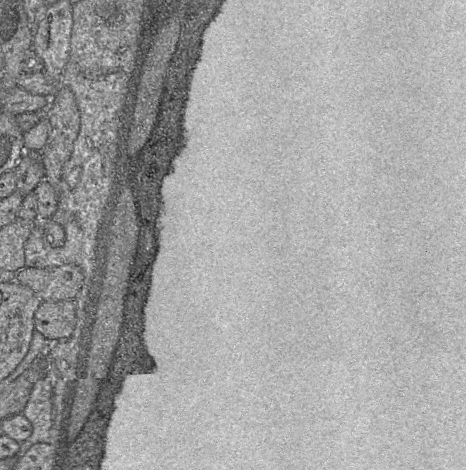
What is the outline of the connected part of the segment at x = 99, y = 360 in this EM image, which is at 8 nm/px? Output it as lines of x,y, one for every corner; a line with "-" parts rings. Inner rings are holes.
125,121
124,130
119,138
118,152
115,159
114,171
116,174
116,185
112,195
107,202
98,230
98,237
95,245
95,270
94,279
89,286
87,301
85,303
85,325
82,329
79,342
79,358
77,365
77,376
72,389
76,392
85,392
84,399
87,399
87,405
93,406
97,391
101,381
104,379
108,365
113,355
116,343
119,338
122,325
122,308
123,298
126,293
127,283
129,279
130,265
135,252
139,223
136,211
134,197
127,186
128,161
125,151

